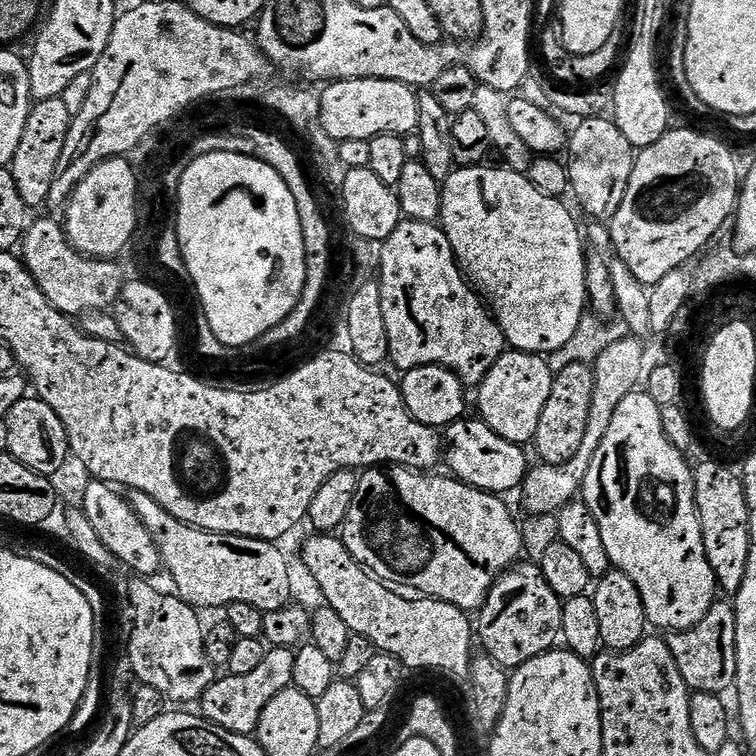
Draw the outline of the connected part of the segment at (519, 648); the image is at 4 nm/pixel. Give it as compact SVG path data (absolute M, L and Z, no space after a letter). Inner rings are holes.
M520 562L501 572L488 597L478 609L474 632L483 655L501 664L505 670L522 667L530 658L553 651L561 639L562 601L546 582L539 567L532 562ZM480 616L480 617L479 617Z

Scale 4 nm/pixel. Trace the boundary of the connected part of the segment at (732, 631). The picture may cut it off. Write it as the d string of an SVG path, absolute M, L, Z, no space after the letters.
M717 602L710 606L706 618L685 632L673 632L667 637L668 649L692 692L724 691L733 687L736 679L736 609L731 603Z

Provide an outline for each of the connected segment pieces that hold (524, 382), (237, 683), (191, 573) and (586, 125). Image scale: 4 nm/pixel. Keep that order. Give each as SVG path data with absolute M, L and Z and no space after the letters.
M505 351L498 358L498 362L490 366L490 372L478 385L479 419L487 423L494 434L508 439L510 443L531 445L536 438L538 418L542 418L542 409L546 407L546 398L550 398L553 375L554 370L543 355L535 352Z
M269 647L265 651L262 662L252 673L217 678L204 691L204 697L199 700L199 711L205 720L209 720L214 726L222 726L222 730L252 736L262 718L262 710L266 710L266 705L276 695L282 694L282 690L293 687L295 661L296 652L293 649Z
M132 492L132 509L138 514L142 526L160 551L163 571L172 575L176 583L175 595L197 610L204 608L227 609L234 602L246 602L258 611L277 612L289 607L292 596L292 576L288 573L288 560L271 540L255 540L245 536L227 536L191 528L174 518L154 498L141 492Z
M595 116L580 120L577 125L566 140L568 187L589 221L611 222L614 214L618 214L618 206L622 206L622 198L626 198L626 186L630 186L630 174L634 174L637 149L626 142L610 118Z

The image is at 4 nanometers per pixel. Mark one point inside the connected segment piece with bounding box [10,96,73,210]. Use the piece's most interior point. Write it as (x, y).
(33, 165)

